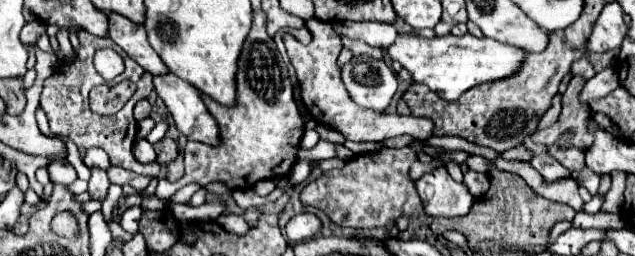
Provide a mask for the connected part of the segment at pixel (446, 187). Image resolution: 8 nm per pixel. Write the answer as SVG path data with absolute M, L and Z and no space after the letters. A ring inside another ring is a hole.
M444 165L424 173L416 181L416 191L422 199L424 213L430 217L460 217L468 215L474 205L474 197L468 193L464 183L456 183ZM430 185L430 193L428 193Z

